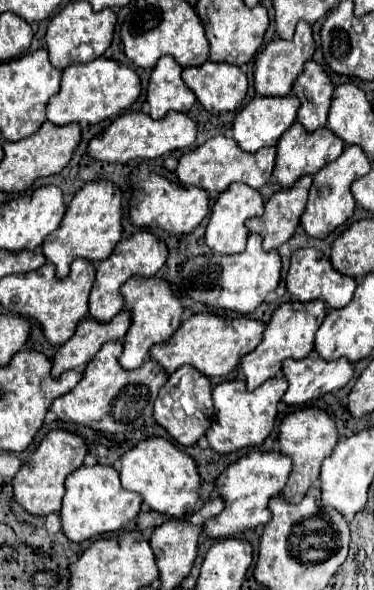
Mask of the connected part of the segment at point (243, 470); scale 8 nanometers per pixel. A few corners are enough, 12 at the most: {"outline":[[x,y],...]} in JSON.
{"outline":[[252,450],[218,476],[224,510],[210,538],[232,538],[270,520],[290,456]]}

